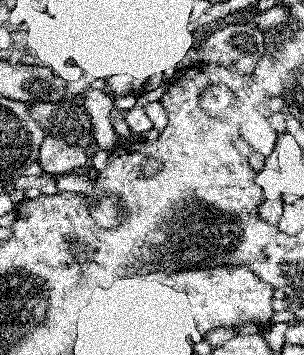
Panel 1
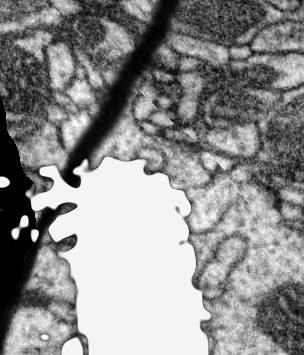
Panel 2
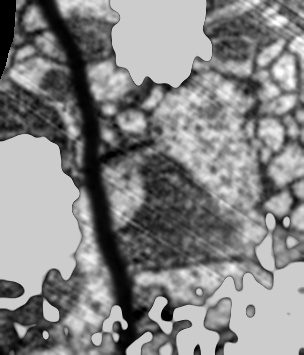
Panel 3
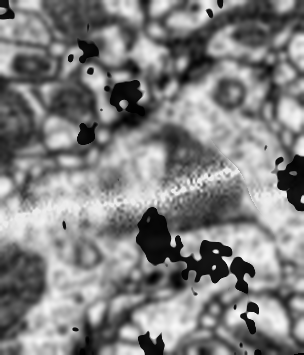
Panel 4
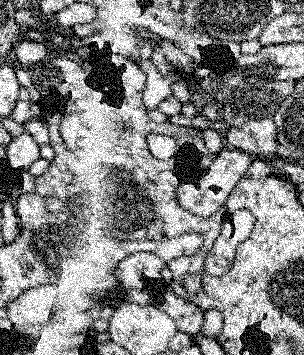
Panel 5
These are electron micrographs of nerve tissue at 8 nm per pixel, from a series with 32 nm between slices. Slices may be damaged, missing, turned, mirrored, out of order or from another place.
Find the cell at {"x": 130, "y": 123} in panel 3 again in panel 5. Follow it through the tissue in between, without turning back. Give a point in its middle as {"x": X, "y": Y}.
{"x": 170, "y": 106}

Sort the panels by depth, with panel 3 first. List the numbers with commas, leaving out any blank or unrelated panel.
3, 4, 1, 2, 5

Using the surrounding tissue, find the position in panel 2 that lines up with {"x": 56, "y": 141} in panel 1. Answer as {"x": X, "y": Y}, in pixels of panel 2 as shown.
{"x": 240, "y": 126}

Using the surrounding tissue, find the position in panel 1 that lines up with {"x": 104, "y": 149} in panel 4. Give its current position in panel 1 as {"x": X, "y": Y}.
{"x": 102, "y": 175}

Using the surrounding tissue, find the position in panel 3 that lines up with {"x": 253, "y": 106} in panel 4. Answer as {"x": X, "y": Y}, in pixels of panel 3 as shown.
{"x": 235, "y": 121}

